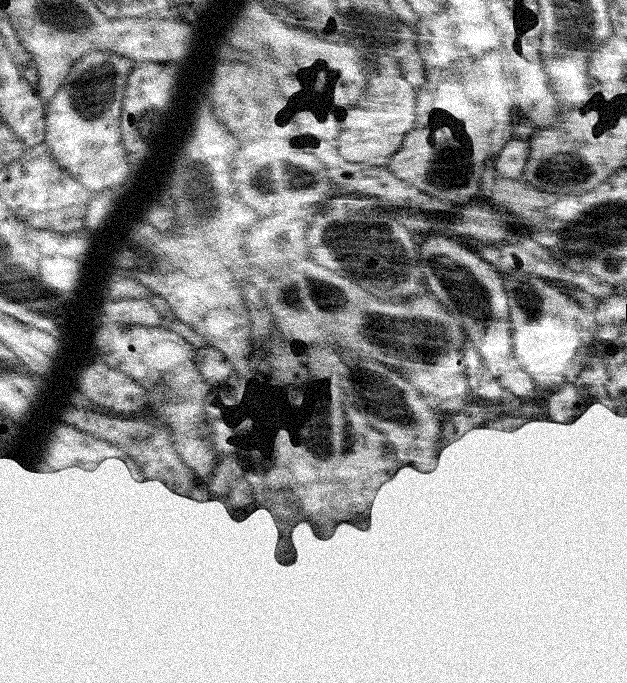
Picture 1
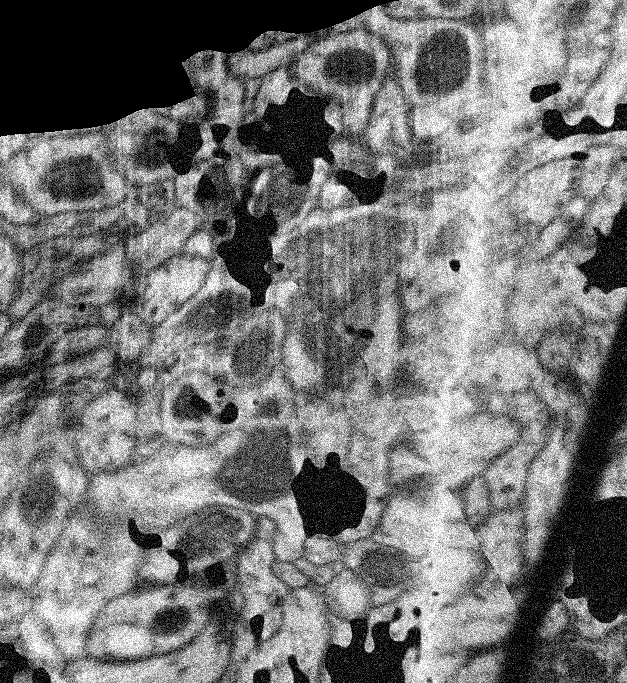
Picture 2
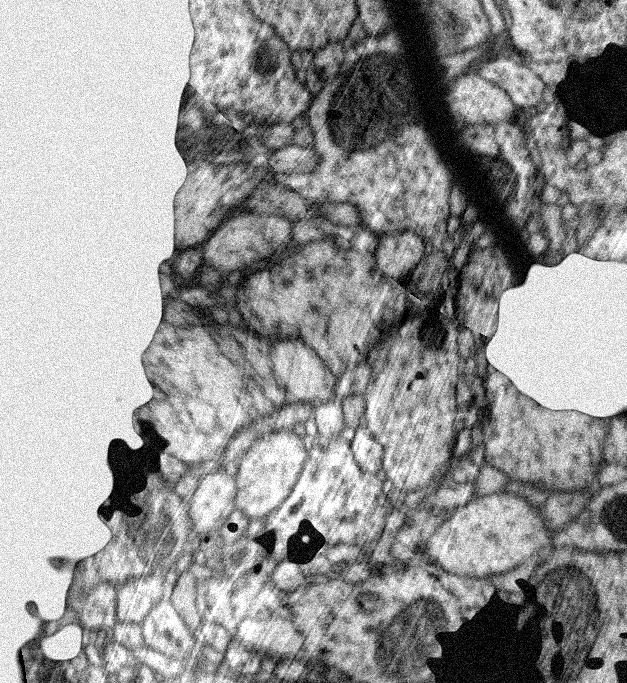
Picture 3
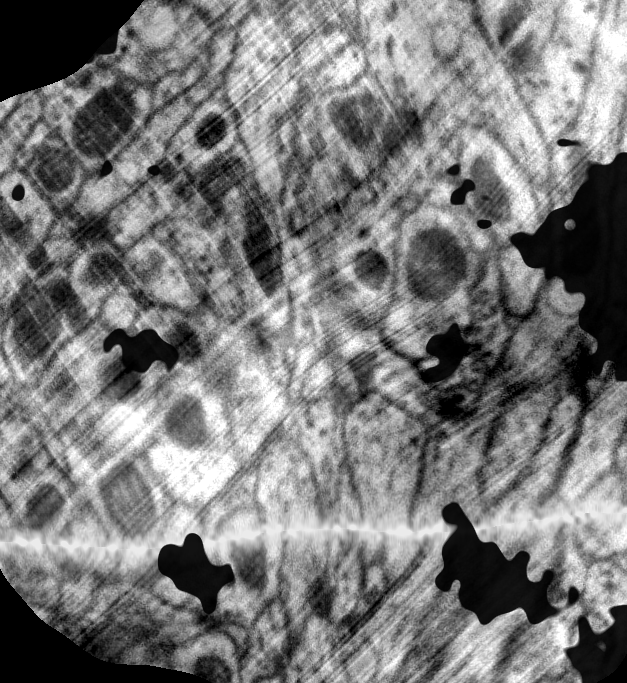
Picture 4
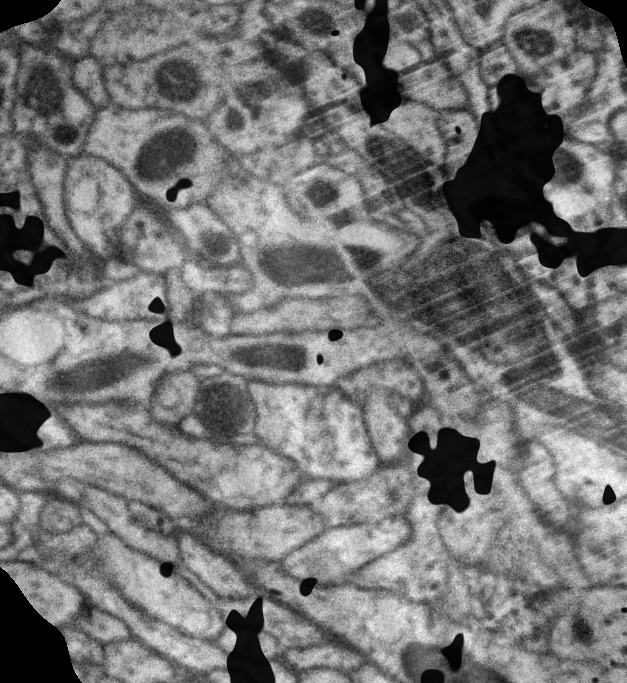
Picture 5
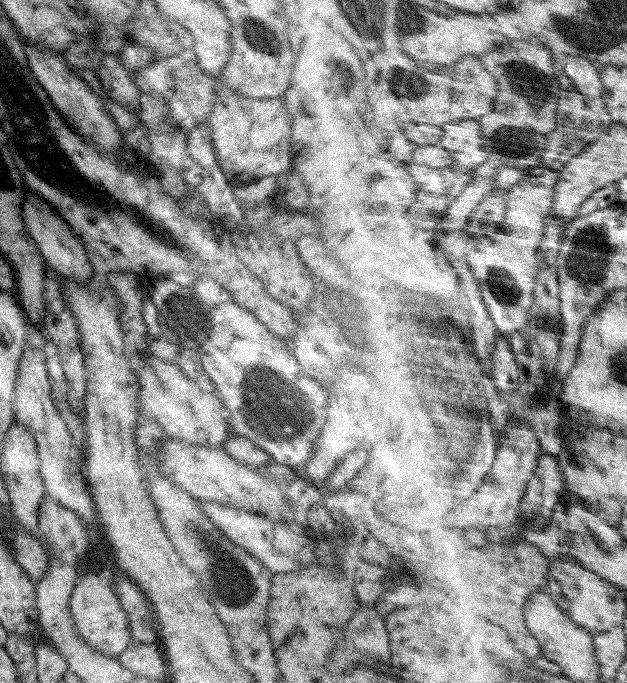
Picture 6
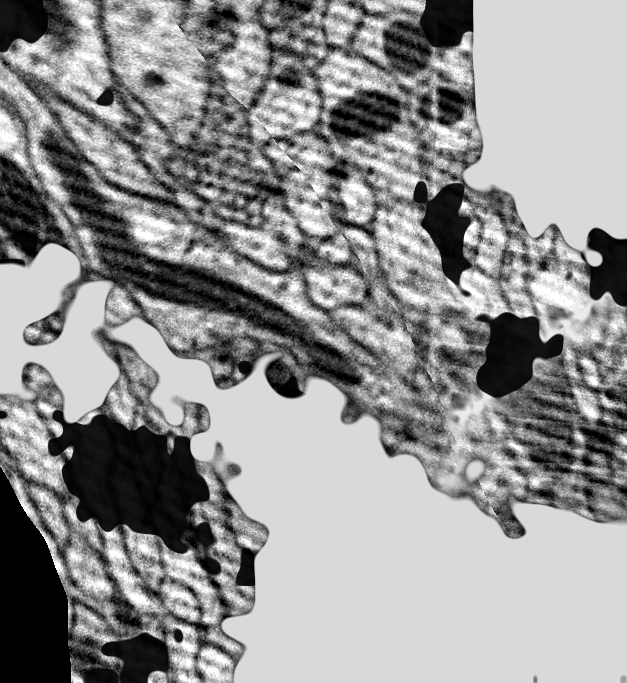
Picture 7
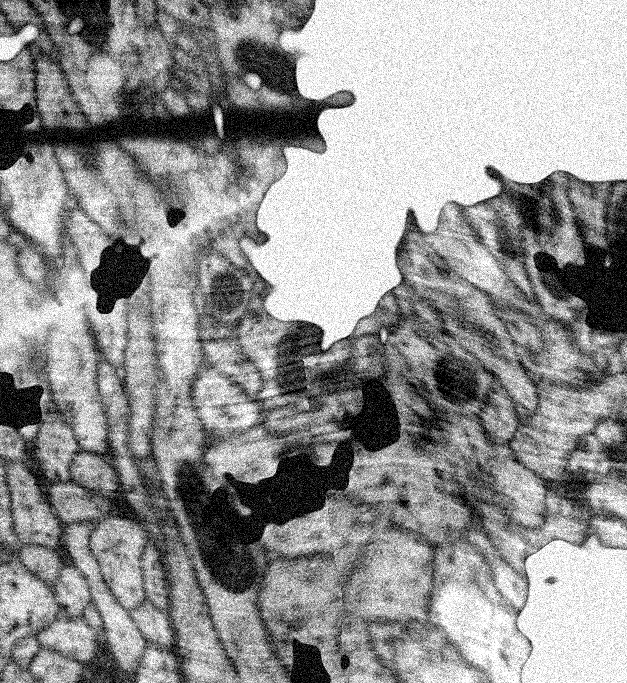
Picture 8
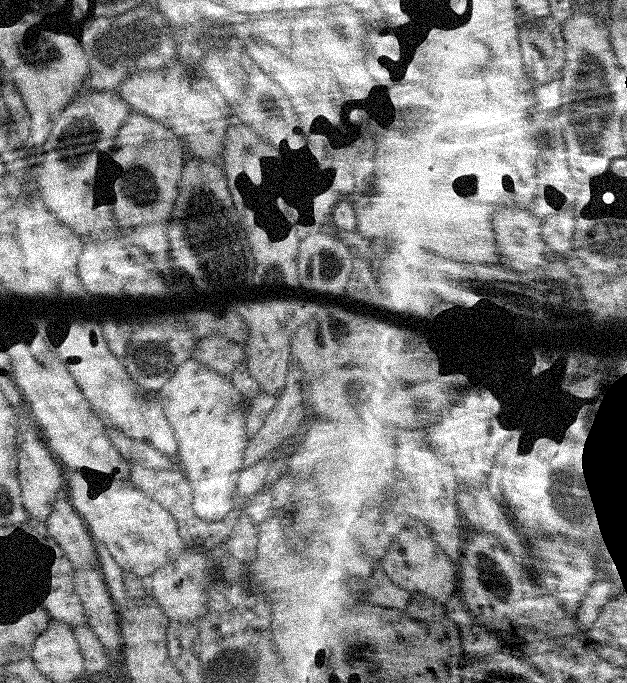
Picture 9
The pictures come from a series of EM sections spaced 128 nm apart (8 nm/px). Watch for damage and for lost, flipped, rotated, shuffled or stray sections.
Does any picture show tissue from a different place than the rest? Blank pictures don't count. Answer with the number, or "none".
3

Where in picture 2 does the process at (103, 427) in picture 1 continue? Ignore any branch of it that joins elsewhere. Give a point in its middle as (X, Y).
(507, 477)

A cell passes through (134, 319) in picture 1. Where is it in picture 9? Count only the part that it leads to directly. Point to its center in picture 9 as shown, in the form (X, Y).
(227, 357)

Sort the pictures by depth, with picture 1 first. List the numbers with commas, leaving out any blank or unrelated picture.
1, 9, 2, 5, 7, 6, 8, 4

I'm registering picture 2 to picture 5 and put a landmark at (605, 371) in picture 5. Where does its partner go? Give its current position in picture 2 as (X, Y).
(464, 165)

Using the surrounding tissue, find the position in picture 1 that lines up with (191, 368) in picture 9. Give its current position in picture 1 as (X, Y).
(124, 324)

